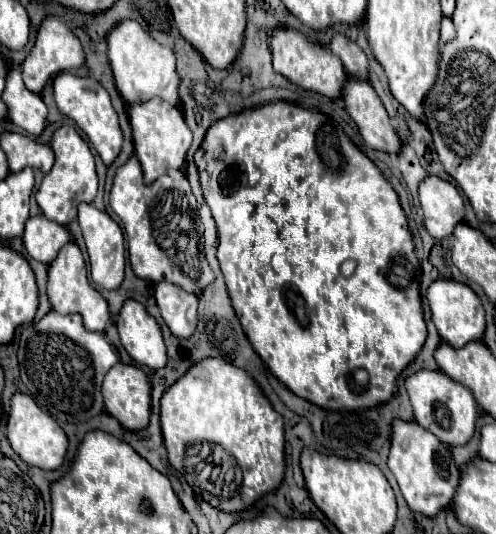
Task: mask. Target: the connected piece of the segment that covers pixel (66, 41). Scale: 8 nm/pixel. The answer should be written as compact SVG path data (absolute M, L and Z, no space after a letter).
M48 16L36 36L36 42L32 46L32 52L28 54L28 58L22 62L22 74L24 74L24 84L30 92L40 94L46 86L46 82L56 76L58 72L64 70L76 70L84 64L84 50L80 40L74 36L74 32L56 16Z

